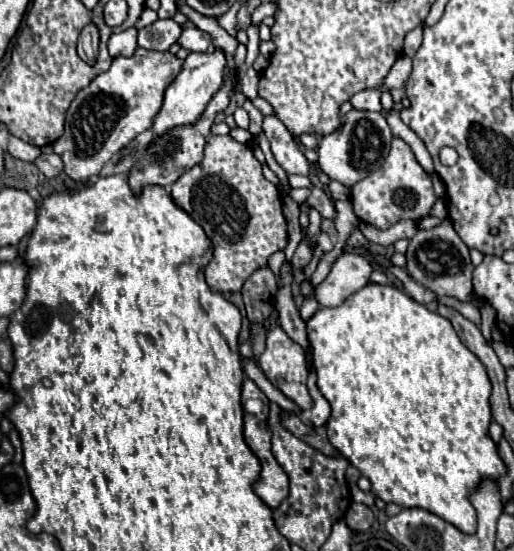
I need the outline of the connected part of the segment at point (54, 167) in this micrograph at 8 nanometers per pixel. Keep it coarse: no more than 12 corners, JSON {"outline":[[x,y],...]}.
{"outline":[[41,154],[35,166],[53,178],[63,170],[57,154]]}

